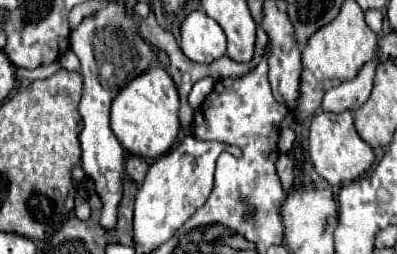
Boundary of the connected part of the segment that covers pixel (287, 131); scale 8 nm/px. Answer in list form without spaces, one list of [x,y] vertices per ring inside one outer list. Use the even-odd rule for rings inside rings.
[[[284,128],[284,130],[282,130],[282,134],[280,134],[280,142],[278,142],[278,150],[280,150],[282,154],[290,152],[290,148],[292,148],[294,140],[296,140],[296,132],[294,132],[292,128]]]

